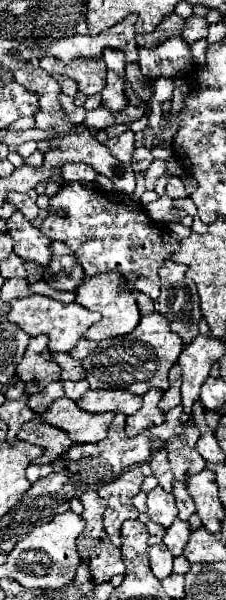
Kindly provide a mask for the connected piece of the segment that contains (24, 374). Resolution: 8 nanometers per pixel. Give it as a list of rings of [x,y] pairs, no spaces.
[[[36,336],[30,340],[26,354],[16,368],[16,376],[28,384],[28,394],[38,394],[50,382],[60,380],[60,366],[52,362],[48,354],[48,336]]]

